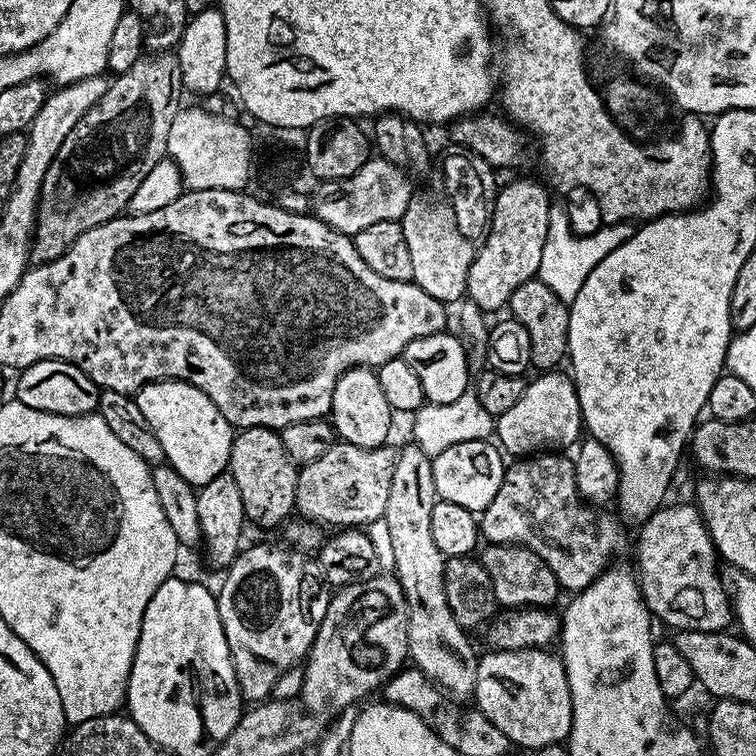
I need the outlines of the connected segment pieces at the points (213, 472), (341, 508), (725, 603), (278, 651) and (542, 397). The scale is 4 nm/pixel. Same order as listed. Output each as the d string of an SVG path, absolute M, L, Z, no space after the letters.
M159 380L142 386L140 391L135 393L134 398L138 402L138 410L146 414L146 422L150 422L150 430L154 430L158 442L162 442L167 467L174 469L186 482L194 486L203 486L226 471L234 429L230 422L226 422L222 410L218 410L218 406L214 406L214 402L210 402L210 398L206 398L202 390L187 384L185 380Z
M337 442L314 462L298 471L296 512L305 520L321 526L336 524L341 529L360 528L384 518L386 498L390 495L390 478L394 478L397 449L363 448Z
M680 504L677 508L662 506L651 518L639 525L640 537L636 540L634 571L640 592L644 595L644 604L659 623L661 620L662 623L669 624L672 630L681 632L719 632L729 627L730 600L725 589L724 592L720 589L720 580L716 577L718 556L708 536L704 517L699 508L688 504Z
M268 544L245 547L236 561L229 564L223 573L224 585L216 596L218 614L222 618L222 630L230 646L232 661L240 694L248 702L264 702L271 697L274 682L287 668L295 668L307 657L314 638L318 634L321 618L326 614L330 588L317 565L307 560L303 551L291 546L271 548Z
M560 370L541 373L537 382L529 381L525 385L521 398L506 414L495 417L495 439L509 457L524 458L543 448L573 447L581 439L584 427L576 383L571 375L562 373Z

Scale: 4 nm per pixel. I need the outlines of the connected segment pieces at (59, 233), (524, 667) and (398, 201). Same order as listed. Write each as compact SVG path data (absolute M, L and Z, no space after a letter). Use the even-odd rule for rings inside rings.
M171 51L145 54L128 72L119 73L98 103L82 114L76 129L50 162L42 182L36 233L32 236L33 265L56 260L79 236L127 209L146 174L165 159L170 122L182 107L180 92L179 55ZM104 132L112 132L108 141L104 141Z
M542 648L498 652L485 651L478 659L474 693L479 708L516 747L545 748L567 741L572 735L572 699L563 659Z
M370 158L354 175L347 180L326 180L317 183L316 193L311 193L311 211L323 224L338 230L344 236L356 237L366 226L374 226L374 222L403 221L406 206L410 206L414 189L403 168L379 158Z

